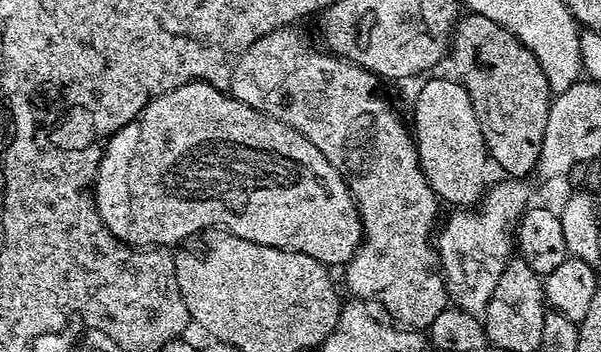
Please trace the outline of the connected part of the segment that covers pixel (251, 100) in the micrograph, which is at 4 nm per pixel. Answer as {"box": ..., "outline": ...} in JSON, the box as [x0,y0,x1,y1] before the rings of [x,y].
{"box":[228,26,451,330],"outline":[[[297,26],[276,28],[271,30],[271,34],[263,34],[258,40],[251,42],[251,46],[247,46],[245,51],[236,57],[235,63],[232,65],[231,82],[229,83],[228,91],[239,102],[243,102],[271,118],[279,118],[279,122],[287,122],[287,126],[299,130],[299,134],[303,134],[303,138],[307,138],[307,142],[311,142],[311,146],[315,146],[315,150],[319,150],[319,154],[323,154],[323,158],[327,158],[327,162],[331,162],[331,166],[335,166],[338,174],[345,179],[345,184],[349,187],[350,194],[357,202],[357,212],[361,215],[361,227],[363,229],[363,243],[361,247],[358,248],[357,252],[349,260],[349,263],[344,265],[343,268],[345,284],[357,295],[354,297],[361,302],[372,302],[374,305],[376,305],[375,303],[382,304],[394,316],[392,319],[406,329],[428,330],[431,322],[435,322],[435,318],[439,318],[439,314],[443,314],[443,310],[450,307],[451,297],[448,288],[445,286],[443,269],[439,263],[436,247],[431,243],[435,225],[438,223],[437,207],[439,207],[439,201],[423,174],[421,163],[417,160],[417,142],[414,133],[406,121],[405,124],[401,121],[400,114],[377,93],[378,77],[374,76],[372,72],[363,70],[359,65],[351,63],[350,60],[343,60],[339,56],[322,50],[316,43],[313,45],[299,29],[300,27]]]}

